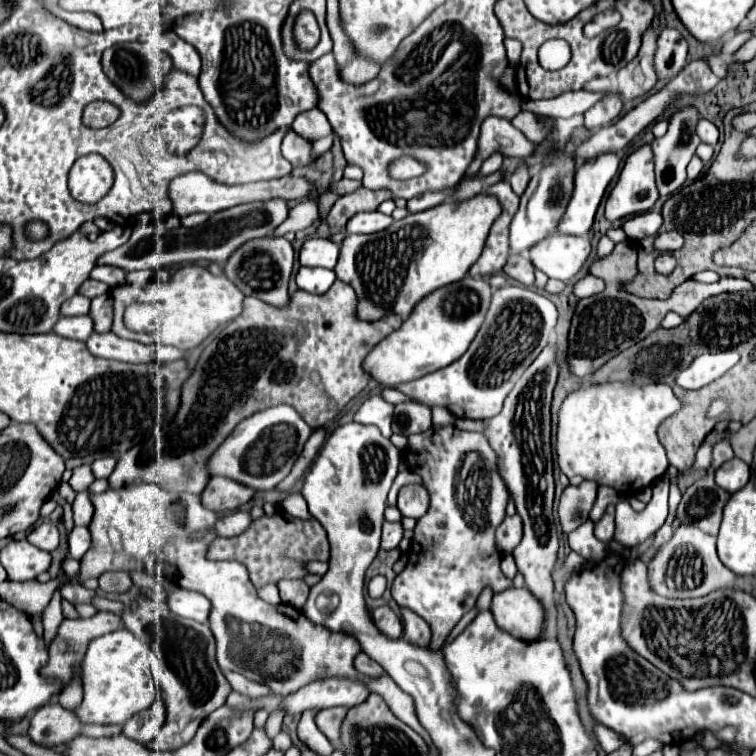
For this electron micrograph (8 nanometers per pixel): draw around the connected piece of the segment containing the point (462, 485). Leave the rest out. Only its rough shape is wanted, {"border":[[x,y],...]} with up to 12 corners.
{"border":[[431,425],[401,455],[431,495],[391,593],[439,649],[511,587],[511,495],[483,433]]}

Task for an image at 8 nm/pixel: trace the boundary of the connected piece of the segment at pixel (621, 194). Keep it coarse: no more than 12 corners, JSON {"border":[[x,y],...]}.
{"border":[[651,145],[635,149],[605,215],[617,221],[651,209],[659,199]]}

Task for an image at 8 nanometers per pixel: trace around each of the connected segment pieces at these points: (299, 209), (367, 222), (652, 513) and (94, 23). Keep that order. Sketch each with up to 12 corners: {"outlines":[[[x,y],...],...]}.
{"outlines":[[[315,199],[299,201],[275,235],[303,231],[319,219]],[[379,211],[357,213],[345,225],[347,233],[377,233],[393,223]],[[669,481],[652,485],[643,511],[617,503],[615,541],[635,547],[667,519]],[[45,1],[45,9],[69,25],[101,33],[101,19],[93,13],[69,13],[55,1]]]}

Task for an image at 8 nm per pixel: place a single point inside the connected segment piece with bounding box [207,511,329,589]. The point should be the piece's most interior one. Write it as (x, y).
(272, 548)

